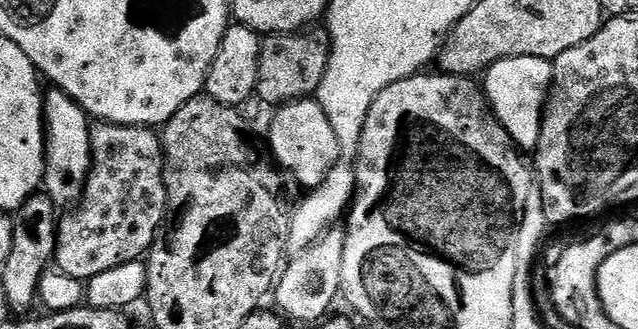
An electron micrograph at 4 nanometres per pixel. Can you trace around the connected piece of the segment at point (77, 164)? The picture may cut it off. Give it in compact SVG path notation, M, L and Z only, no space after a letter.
M49 91L44 96L44 182L43 191L57 206L68 210L84 192L92 165L92 129L87 112L66 93Z

